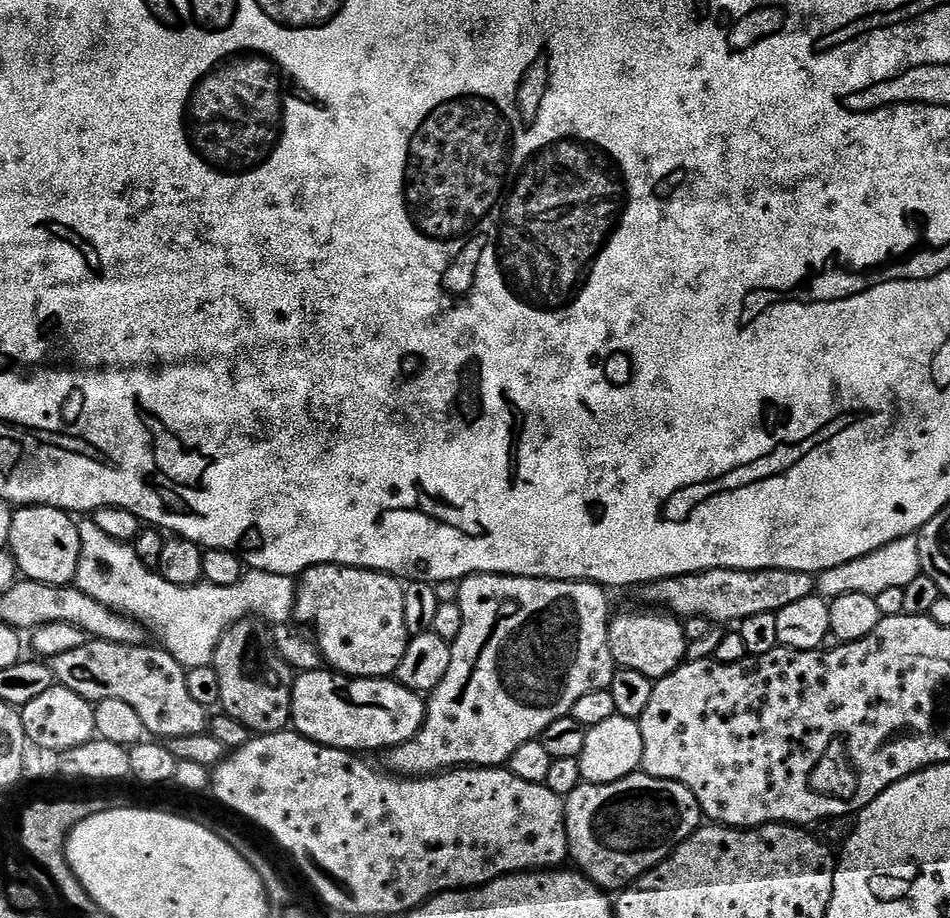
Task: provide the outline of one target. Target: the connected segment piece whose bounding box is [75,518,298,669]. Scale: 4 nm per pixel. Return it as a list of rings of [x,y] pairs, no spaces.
[[[84,518],[79,521],[80,526],[80,561],[76,571],[75,583],[90,598],[105,604],[114,612],[129,616],[144,625],[149,633],[156,632],[164,640],[172,640],[175,636],[184,636],[184,656],[182,663],[185,669],[206,668],[216,659],[216,647],[226,633],[240,620],[249,617],[259,618],[269,626],[289,623],[296,610],[297,581],[290,576],[270,574],[257,568],[245,571],[241,580],[234,582],[234,586],[214,586],[201,582],[194,586],[174,586],[174,582],[166,582],[155,568],[147,568],[138,558],[132,544],[123,544],[114,538],[109,538],[105,531],[98,530],[95,519]]]

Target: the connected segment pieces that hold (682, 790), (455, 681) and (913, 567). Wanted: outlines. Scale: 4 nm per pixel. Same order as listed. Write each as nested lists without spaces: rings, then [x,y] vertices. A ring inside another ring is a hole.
[[[643,770],[609,784],[581,783],[564,800],[564,821],[568,835],[568,855],[571,863],[601,890],[623,890],[635,884],[644,873],[667,860],[676,846],[689,840],[701,827],[702,813],[698,798],[686,786],[673,780],[648,776]]]
[[[487,574],[468,576],[459,581],[459,585],[460,599],[458,603],[462,610],[462,634],[458,634],[458,638],[451,641],[452,657],[450,662],[439,677],[440,685],[433,690],[432,697],[430,695],[427,697],[424,724],[413,740],[408,740],[387,753],[387,771],[400,778],[435,776],[454,768],[499,768],[507,765],[508,759],[520,746],[526,746],[526,742],[531,740],[539,740],[540,735],[546,730],[546,726],[550,726],[550,722],[558,722],[558,718],[569,715],[574,702],[578,702],[578,698],[582,698],[582,694],[590,694],[594,690],[610,687],[614,674],[618,671],[618,665],[612,659],[608,641],[609,593],[601,585],[590,584],[583,580],[535,580],[521,576],[490,576]]]
[[[915,535],[903,536],[862,558],[854,558],[854,562],[846,562],[842,566],[834,566],[830,570],[816,576],[816,592],[831,602],[842,594],[866,594],[876,597],[882,590],[905,588],[921,575],[920,551]]]

